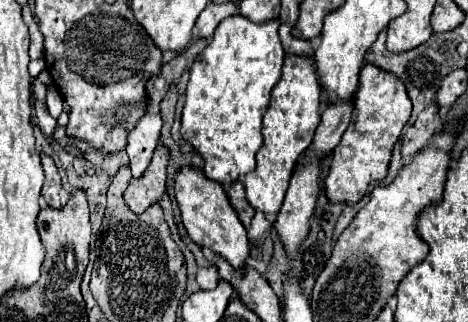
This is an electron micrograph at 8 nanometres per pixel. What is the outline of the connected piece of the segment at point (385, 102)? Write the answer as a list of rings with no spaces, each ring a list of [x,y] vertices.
[[[366,64],[360,72],[360,88],[356,92],[354,114],[342,142],[334,148],[330,172],[324,180],[326,196],[330,202],[356,204],[364,198],[372,182],[382,182],[388,176],[388,166],[392,160],[392,148],[400,138],[412,112],[404,84],[396,80],[390,72],[384,72],[372,64]]]

